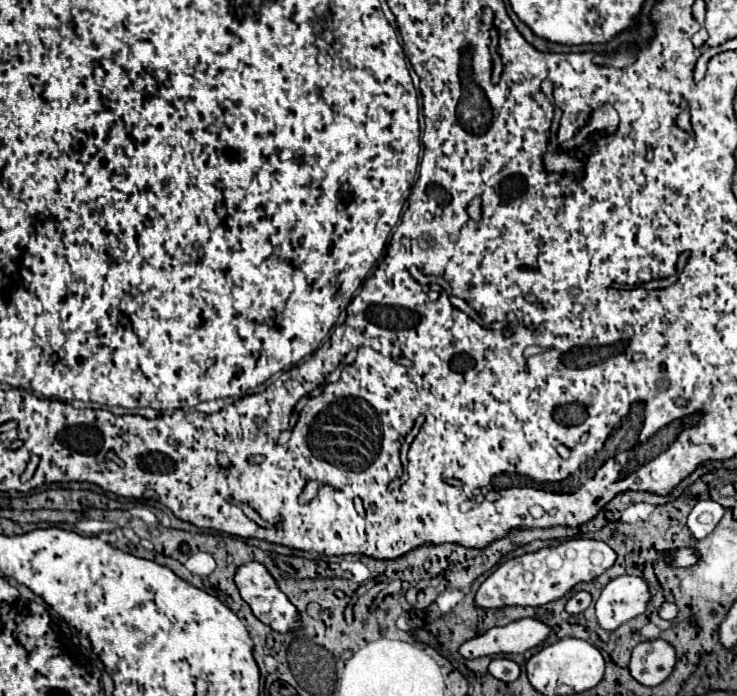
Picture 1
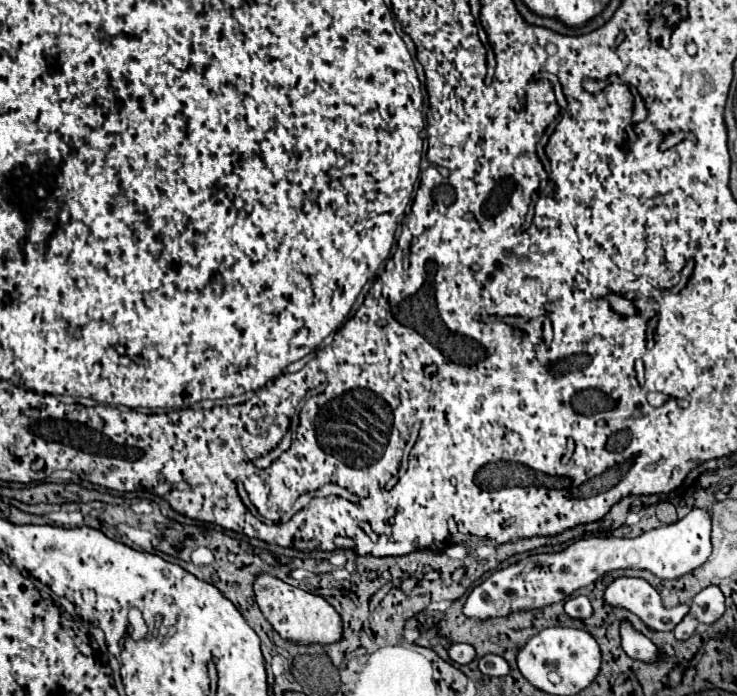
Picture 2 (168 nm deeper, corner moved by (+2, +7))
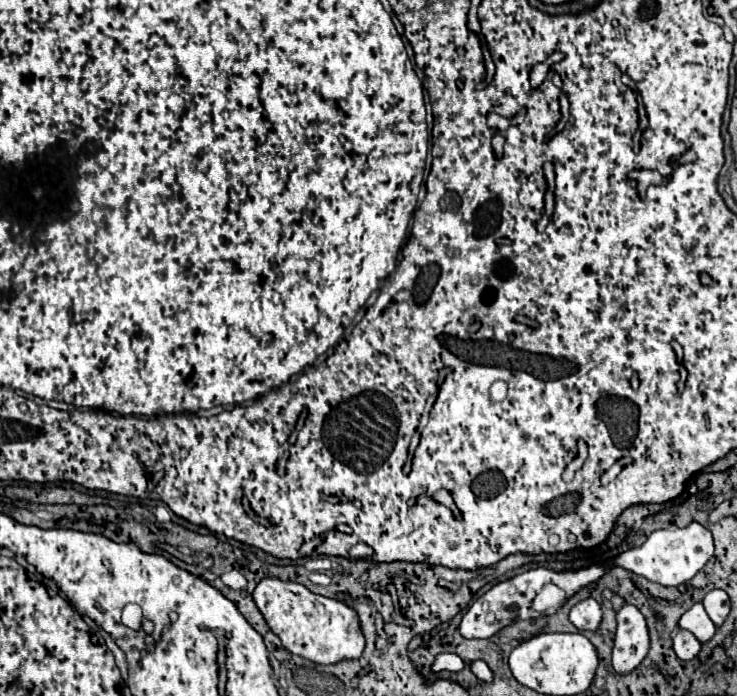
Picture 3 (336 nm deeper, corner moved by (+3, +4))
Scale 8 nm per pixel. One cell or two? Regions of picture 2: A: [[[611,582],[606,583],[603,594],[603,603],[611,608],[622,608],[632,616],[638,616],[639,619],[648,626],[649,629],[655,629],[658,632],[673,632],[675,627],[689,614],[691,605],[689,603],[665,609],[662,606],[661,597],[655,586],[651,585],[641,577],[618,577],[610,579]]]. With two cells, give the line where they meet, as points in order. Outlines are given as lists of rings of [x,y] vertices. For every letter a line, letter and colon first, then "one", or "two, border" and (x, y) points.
A: one

